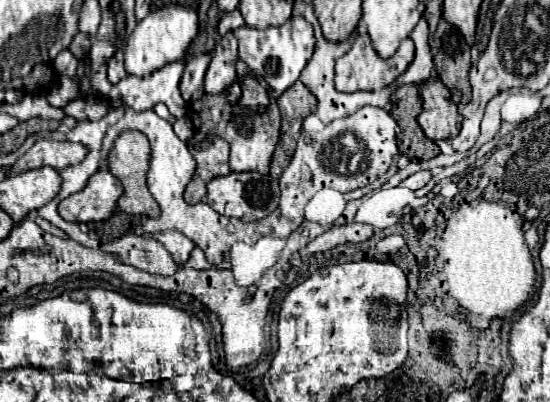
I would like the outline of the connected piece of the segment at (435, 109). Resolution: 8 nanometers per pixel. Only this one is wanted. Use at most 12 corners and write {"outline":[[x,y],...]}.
{"outline":[[440,79],[420,85],[418,123],[432,141],[460,131],[460,113]]}

